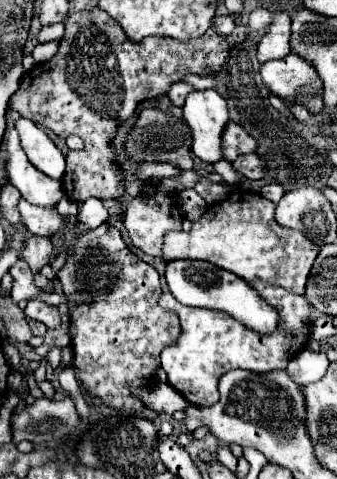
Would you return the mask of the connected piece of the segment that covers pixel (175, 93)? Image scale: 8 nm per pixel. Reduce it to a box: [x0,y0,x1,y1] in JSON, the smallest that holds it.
[168,82,196,106]

